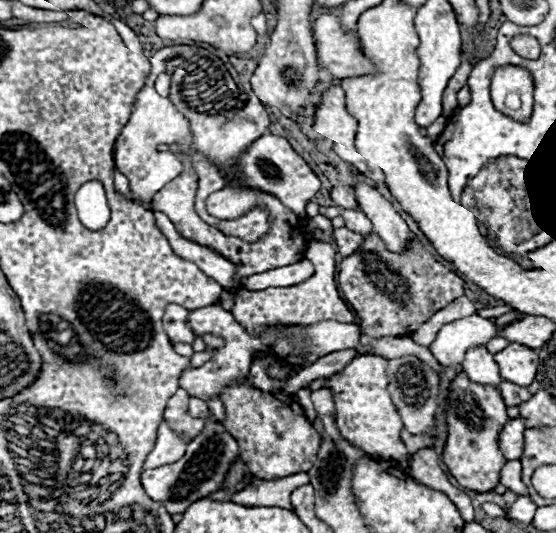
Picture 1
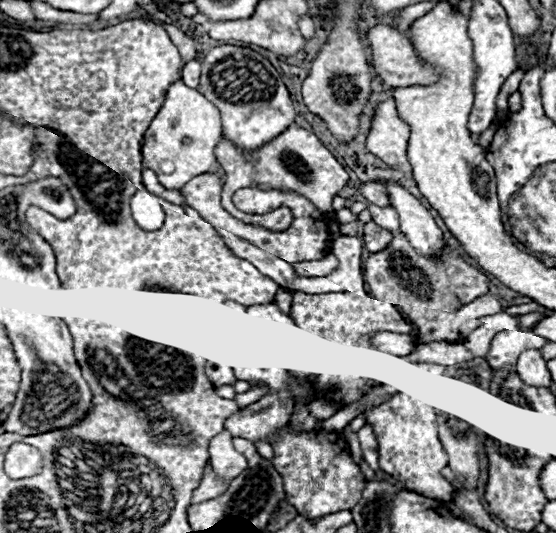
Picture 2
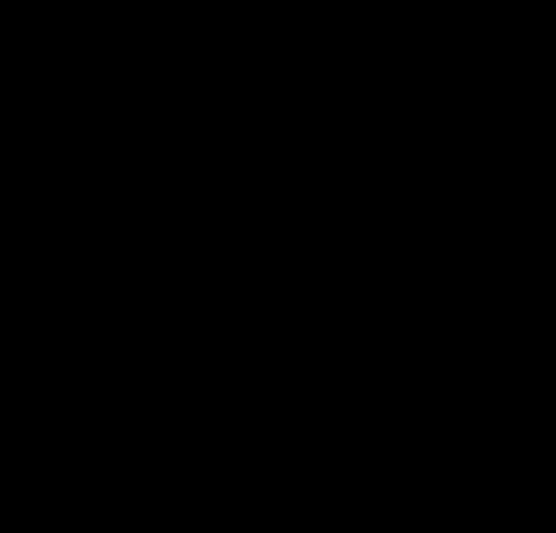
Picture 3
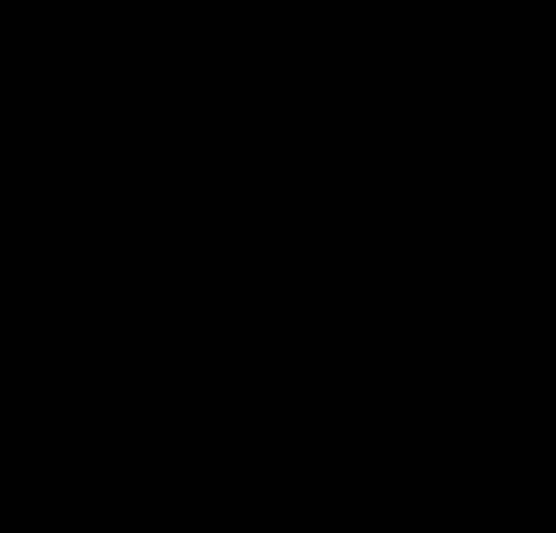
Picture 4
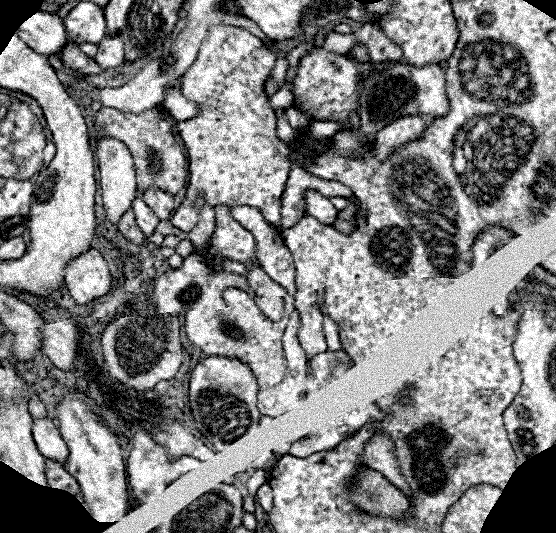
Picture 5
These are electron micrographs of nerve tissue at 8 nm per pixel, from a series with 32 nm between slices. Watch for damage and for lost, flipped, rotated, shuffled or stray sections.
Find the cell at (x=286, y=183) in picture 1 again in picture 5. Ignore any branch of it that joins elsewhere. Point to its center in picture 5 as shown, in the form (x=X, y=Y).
(x=221, y=317)

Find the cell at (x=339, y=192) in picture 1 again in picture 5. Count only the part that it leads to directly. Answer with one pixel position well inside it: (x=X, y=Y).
(x=126, y=224)

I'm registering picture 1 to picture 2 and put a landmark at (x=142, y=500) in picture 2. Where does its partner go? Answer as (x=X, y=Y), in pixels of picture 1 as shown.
(x=97, y=466)

